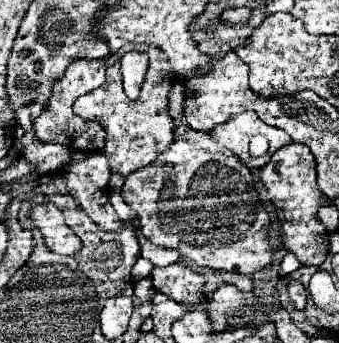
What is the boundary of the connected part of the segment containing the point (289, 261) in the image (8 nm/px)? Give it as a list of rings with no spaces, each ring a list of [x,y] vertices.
[[[288,252],[288,254],[284,256],[282,264],[280,264],[280,276],[286,276],[286,274],[294,272],[298,266],[300,266],[300,262],[298,262],[296,254],[294,254],[294,252]]]

